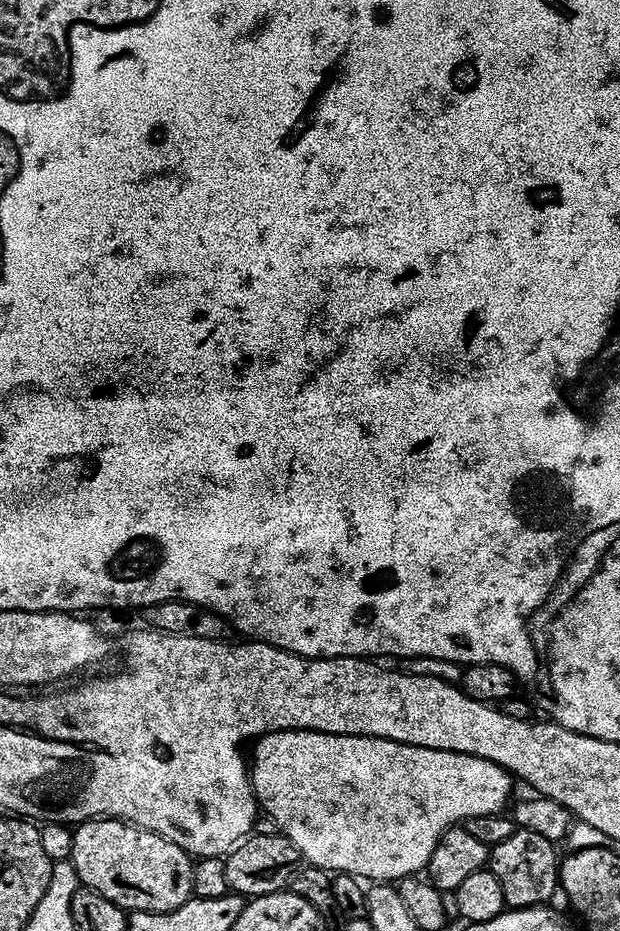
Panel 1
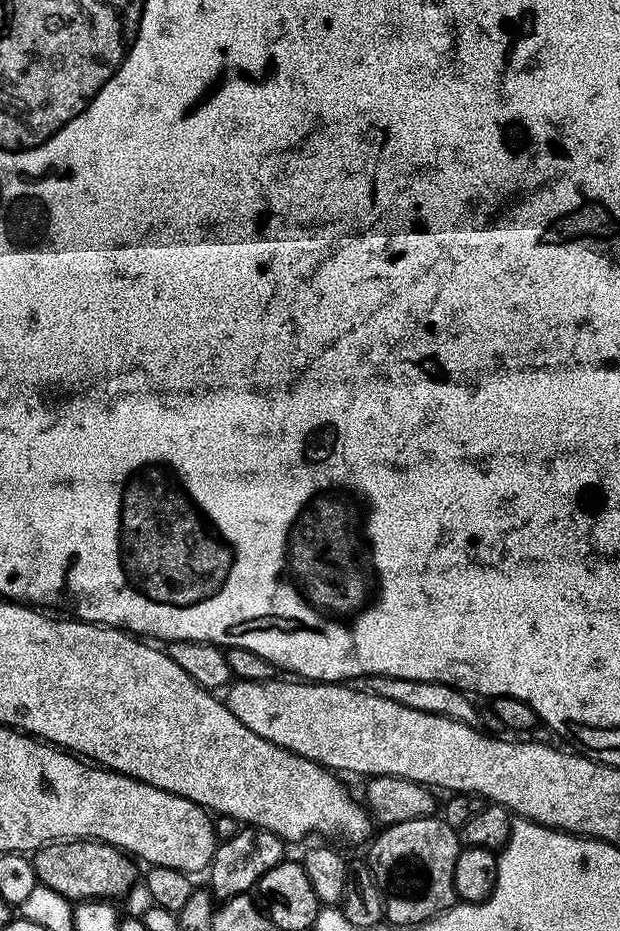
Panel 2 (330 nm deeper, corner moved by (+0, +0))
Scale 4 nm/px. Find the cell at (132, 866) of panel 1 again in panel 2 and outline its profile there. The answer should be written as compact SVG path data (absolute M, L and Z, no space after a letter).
M69 838L59 842L49 842L31 853L30 859L36 871L37 881L41 885L49 887L50 890L57 891L71 902L87 902L112 898L108 896L124 896L135 884L136 887L138 884L137 861L129 853L121 852L119 848L115 848L112 844L106 844L103 840Z

